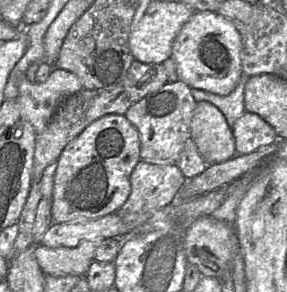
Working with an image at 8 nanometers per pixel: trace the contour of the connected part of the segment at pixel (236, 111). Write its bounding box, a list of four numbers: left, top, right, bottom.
[191,75,249,128]

